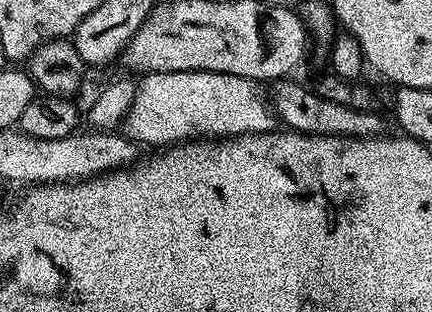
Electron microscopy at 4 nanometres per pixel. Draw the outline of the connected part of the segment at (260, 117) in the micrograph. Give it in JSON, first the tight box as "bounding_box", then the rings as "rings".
{"bounding_box":[121,71,275,147],"rings":[[[152,71],[146,72],[134,86],[133,101],[129,108],[128,114],[125,115],[125,120],[122,123],[121,129],[125,137],[138,145],[159,145],[166,147],[176,145],[186,141],[197,141],[202,137],[236,137],[239,135],[262,135],[265,131],[274,130],[275,116],[268,98],[261,96],[261,91],[256,82],[252,79],[244,79],[238,75],[228,75],[227,73],[215,73],[214,71]]]}

